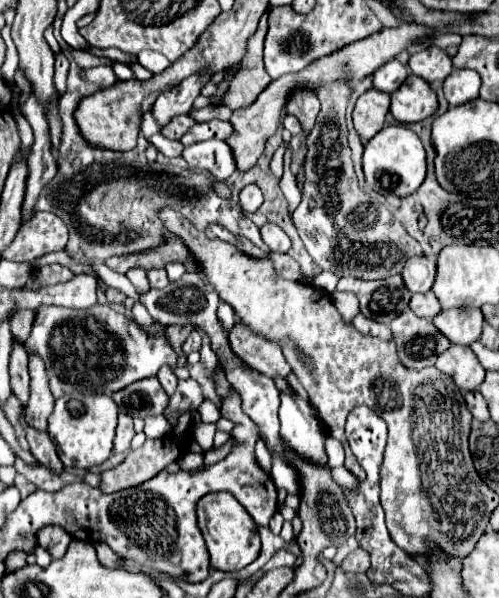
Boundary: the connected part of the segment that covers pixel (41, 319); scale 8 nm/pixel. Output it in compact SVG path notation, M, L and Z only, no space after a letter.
M61 306L37 308L37 318L25 346L41 354L55 398L71 392L115 394L131 382L155 376L161 366L177 366L177 352L171 348L161 324L151 334L115 310L111 310L111 318L101 318L101 306L87 310Z

